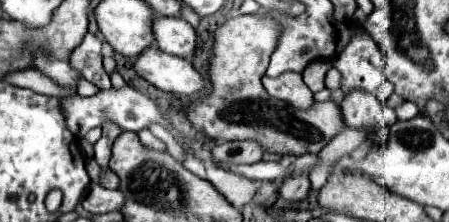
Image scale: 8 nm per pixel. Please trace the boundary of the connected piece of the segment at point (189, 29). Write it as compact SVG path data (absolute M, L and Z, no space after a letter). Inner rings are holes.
M162 17L154 21L154 37L160 51L170 55L182 57L192 61L194 59L194 45L196 45L196 31L194 27L178 17Z

